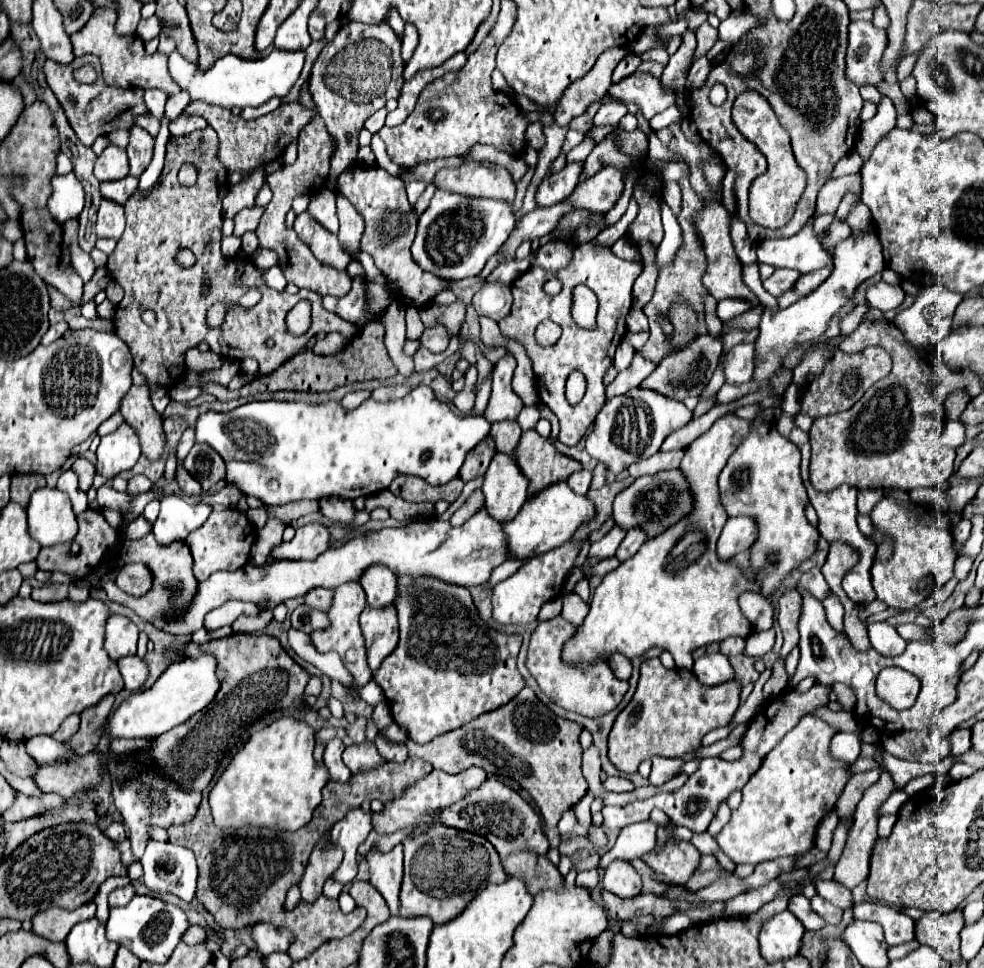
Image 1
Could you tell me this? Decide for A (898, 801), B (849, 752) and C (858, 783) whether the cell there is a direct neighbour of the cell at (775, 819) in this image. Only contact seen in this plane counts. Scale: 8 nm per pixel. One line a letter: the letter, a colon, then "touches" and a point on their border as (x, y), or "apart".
A: apart
B: touches (836, 757)
C: touches (840, 793)

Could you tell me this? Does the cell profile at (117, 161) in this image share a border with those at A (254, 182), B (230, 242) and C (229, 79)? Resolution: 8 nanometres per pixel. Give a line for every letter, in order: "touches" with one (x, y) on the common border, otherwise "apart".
A: apart
B: apart
C: apart

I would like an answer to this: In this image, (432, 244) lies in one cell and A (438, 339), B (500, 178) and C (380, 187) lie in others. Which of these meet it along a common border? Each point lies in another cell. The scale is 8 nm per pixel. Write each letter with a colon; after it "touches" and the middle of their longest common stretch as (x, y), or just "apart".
A: apart
B: touches (474, 197)
C: touches (415, 260)

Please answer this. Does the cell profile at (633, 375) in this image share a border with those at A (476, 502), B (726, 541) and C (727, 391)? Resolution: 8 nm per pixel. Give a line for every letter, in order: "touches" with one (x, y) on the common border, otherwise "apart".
A: apart
B: apart
C: apart

